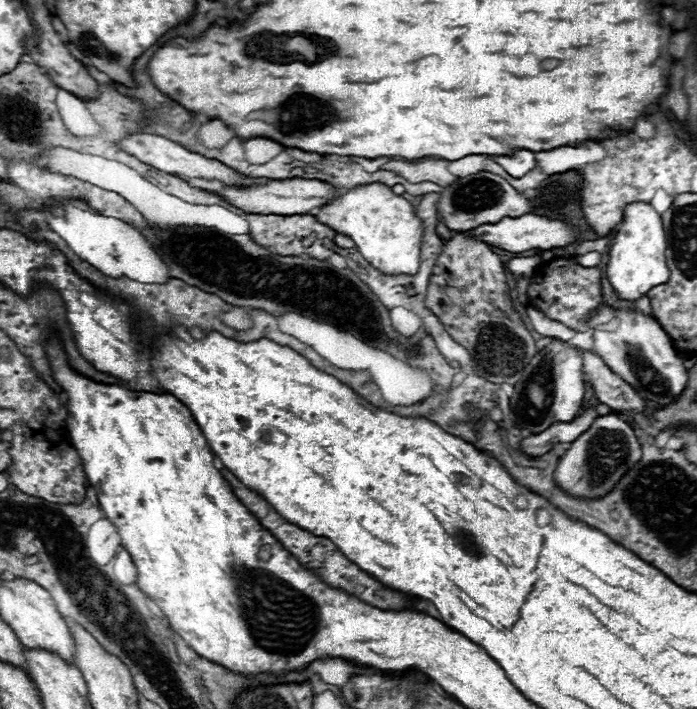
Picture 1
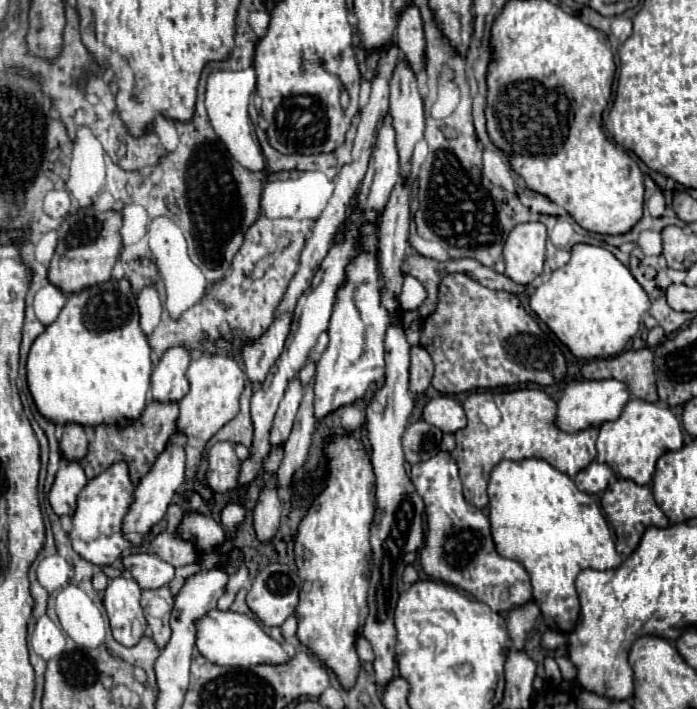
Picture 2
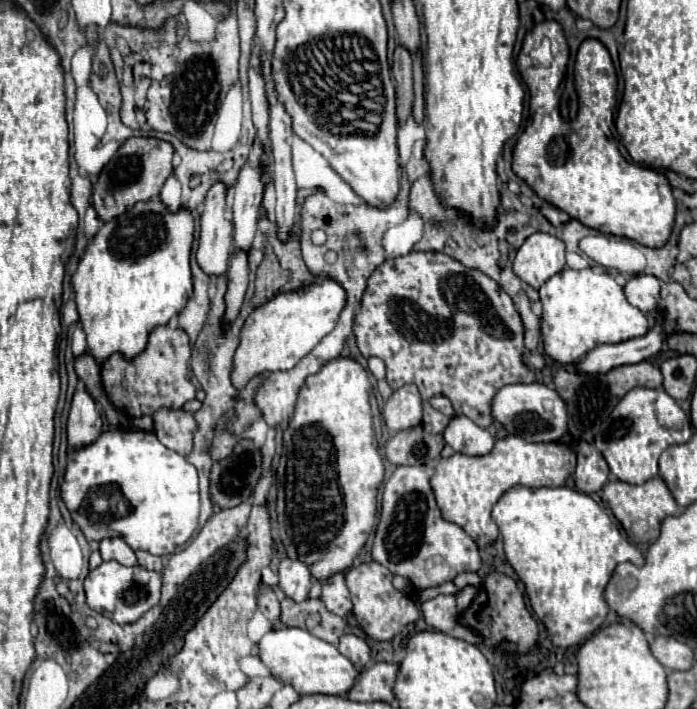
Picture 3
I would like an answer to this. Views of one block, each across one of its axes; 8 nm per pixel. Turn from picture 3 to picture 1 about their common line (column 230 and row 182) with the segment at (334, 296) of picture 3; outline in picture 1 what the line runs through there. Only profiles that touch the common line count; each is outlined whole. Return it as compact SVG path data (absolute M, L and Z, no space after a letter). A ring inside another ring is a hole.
M374 182L348 188L336 200L326 204L316 218L336 232L350 236L362 256L380 272L414 274L418 270L422 224L416 218L412 204L404 196L396 196L390 186Z

